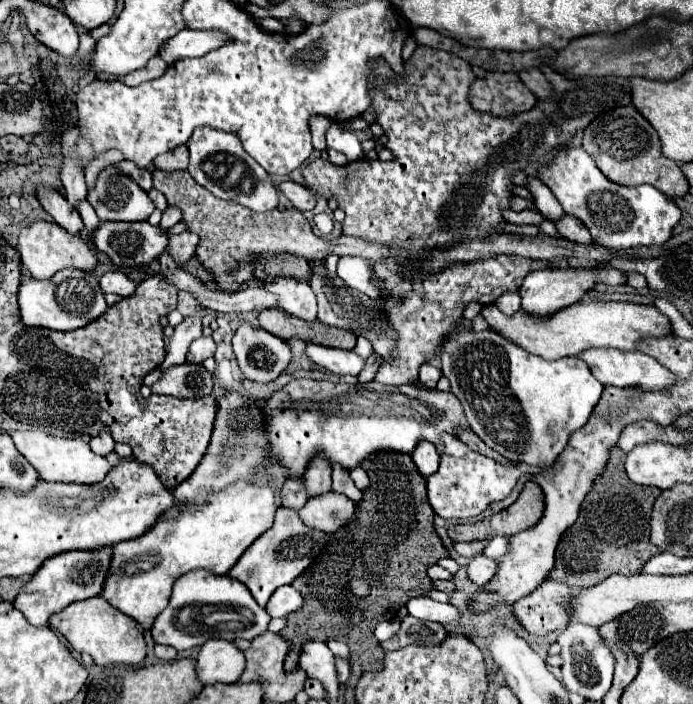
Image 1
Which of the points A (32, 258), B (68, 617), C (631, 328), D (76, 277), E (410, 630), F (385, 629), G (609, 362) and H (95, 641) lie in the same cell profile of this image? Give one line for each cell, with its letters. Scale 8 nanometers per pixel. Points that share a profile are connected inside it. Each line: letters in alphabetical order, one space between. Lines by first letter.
A
B H
C
D
E
F
G

